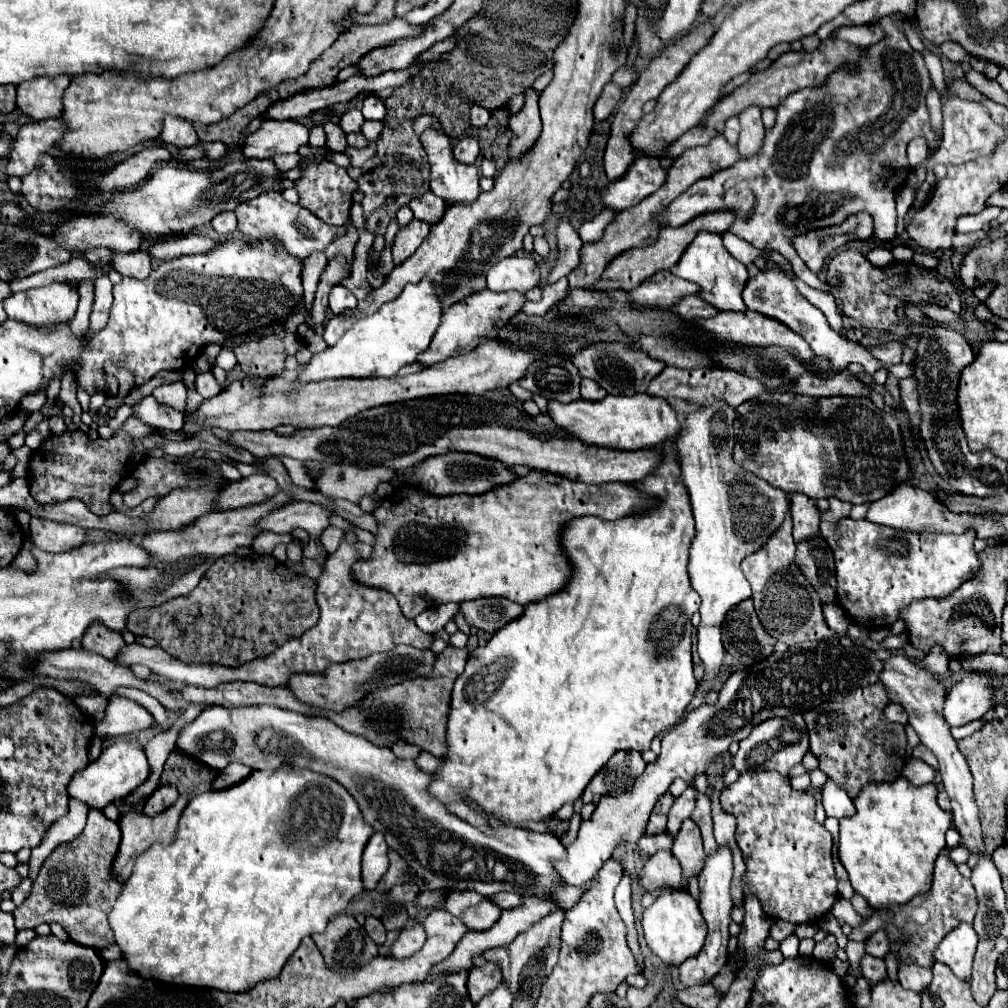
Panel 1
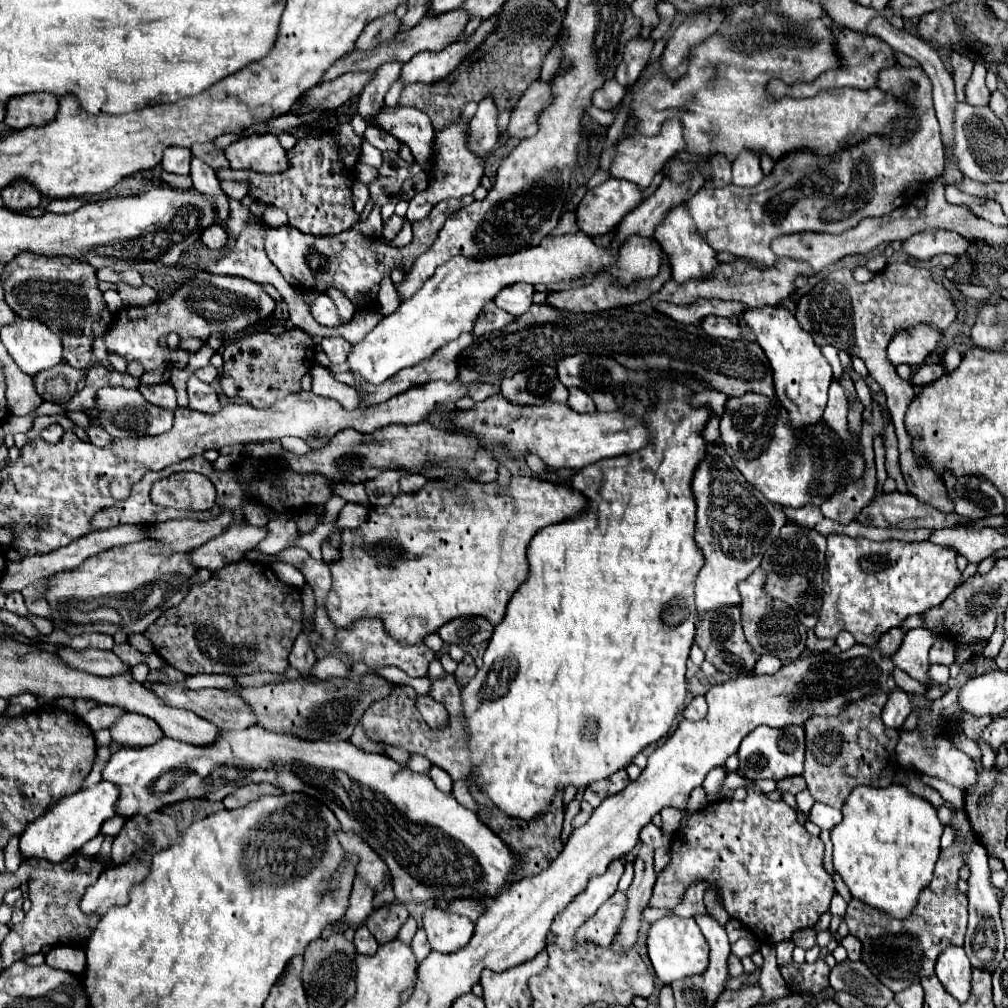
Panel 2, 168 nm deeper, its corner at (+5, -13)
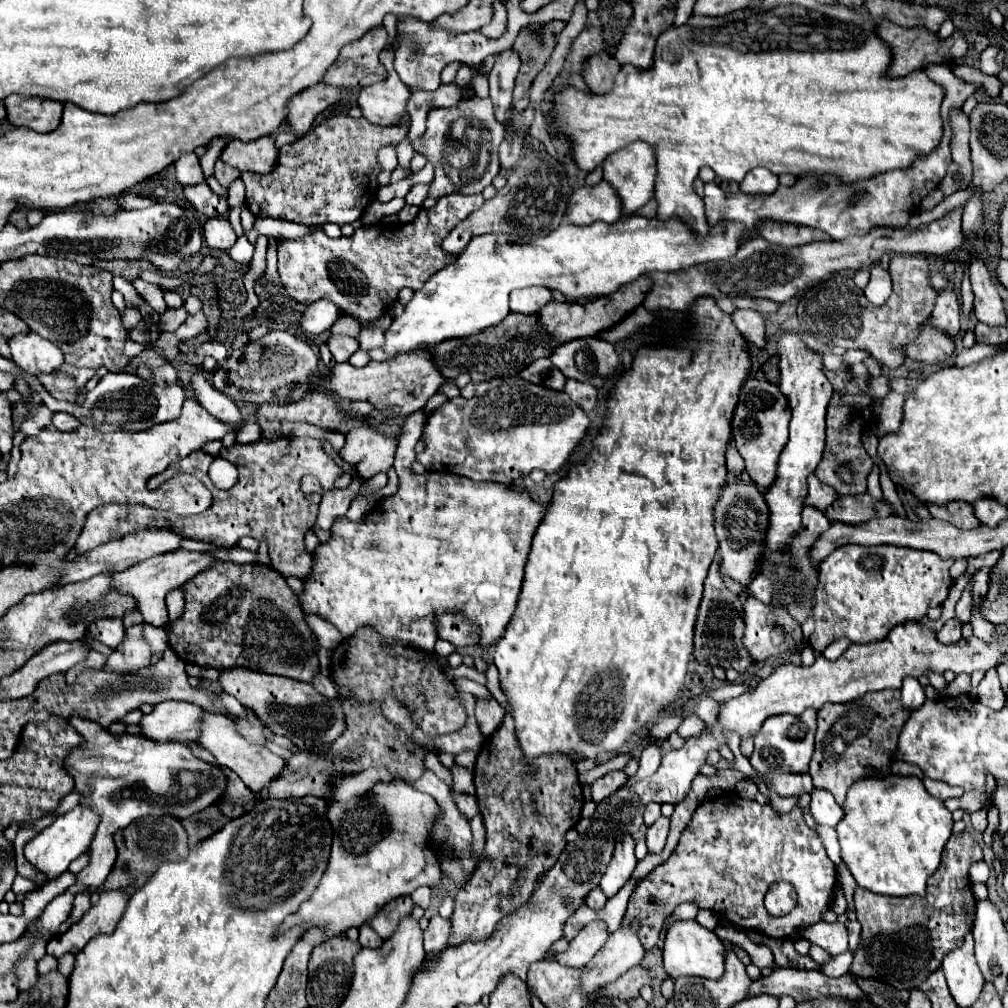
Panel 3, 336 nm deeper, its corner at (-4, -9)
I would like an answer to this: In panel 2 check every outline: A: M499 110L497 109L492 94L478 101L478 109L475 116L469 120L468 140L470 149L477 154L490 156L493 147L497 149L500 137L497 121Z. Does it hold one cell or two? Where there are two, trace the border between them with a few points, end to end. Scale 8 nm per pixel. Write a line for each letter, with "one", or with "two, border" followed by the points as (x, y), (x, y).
A: one

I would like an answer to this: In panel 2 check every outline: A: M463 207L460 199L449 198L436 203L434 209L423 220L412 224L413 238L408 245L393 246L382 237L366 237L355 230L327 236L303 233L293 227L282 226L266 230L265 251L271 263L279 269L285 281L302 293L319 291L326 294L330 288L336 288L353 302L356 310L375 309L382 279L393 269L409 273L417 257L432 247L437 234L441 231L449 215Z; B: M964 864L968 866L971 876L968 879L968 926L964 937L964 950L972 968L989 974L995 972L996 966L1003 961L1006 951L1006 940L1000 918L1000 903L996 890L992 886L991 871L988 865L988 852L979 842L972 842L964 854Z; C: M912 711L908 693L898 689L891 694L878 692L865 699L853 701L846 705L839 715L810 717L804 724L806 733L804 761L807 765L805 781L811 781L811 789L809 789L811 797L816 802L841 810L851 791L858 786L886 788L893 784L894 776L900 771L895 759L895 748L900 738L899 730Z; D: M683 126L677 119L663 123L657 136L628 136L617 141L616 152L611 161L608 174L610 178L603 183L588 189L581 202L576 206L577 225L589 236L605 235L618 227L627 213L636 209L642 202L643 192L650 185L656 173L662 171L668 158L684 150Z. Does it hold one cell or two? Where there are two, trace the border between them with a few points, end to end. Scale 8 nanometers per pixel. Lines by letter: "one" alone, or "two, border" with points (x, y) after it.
A: one
B: one
C: two, border (888, 694), (881, 710), (881, 719), (888, 727), (898, 730)
D: two, border (610, 178), (629, 180), (641, 190)

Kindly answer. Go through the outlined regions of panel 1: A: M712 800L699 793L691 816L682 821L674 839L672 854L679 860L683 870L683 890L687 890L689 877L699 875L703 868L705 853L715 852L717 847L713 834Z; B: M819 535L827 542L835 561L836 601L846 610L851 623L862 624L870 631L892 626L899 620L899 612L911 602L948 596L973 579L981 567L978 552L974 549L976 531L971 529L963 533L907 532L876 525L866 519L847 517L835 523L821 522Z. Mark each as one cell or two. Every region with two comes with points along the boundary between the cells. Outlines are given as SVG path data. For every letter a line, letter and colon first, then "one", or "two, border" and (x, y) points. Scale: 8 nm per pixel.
A: two, border (689, 816), (699, 827), (702, 847), (705, 852)
B: one

